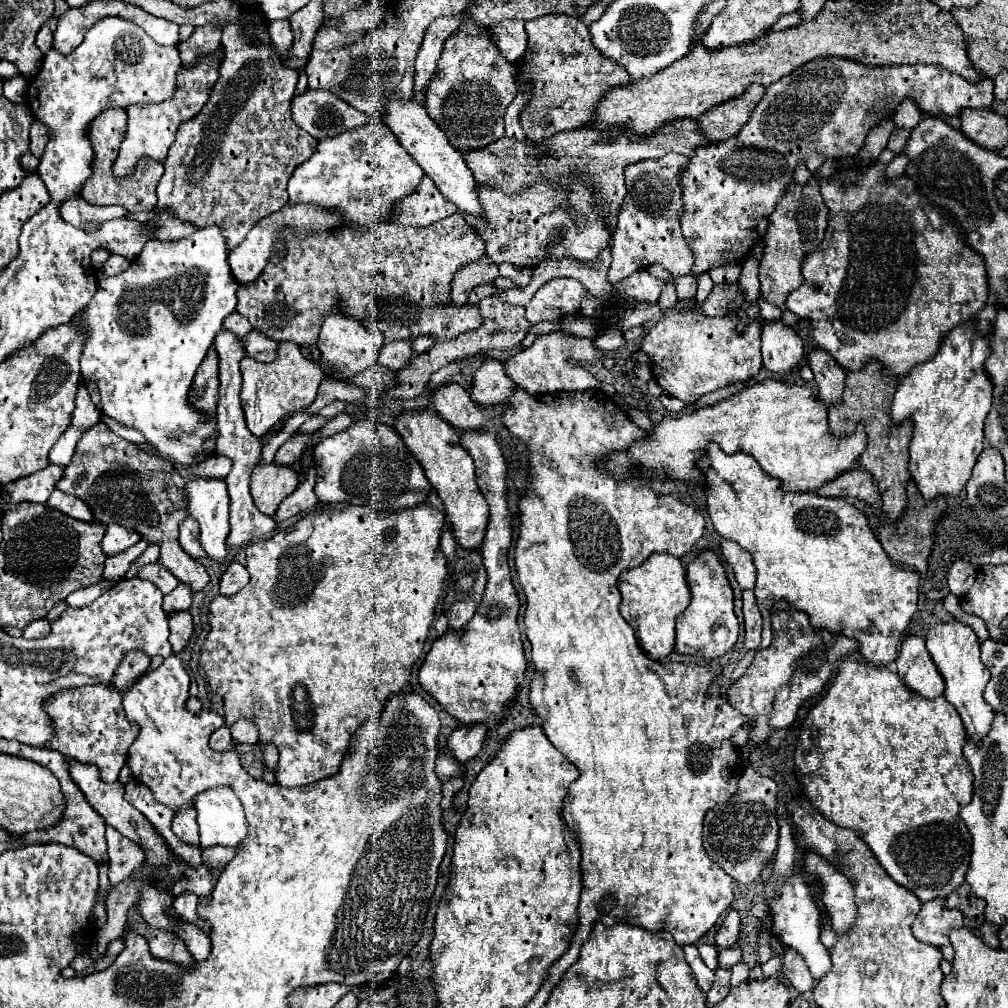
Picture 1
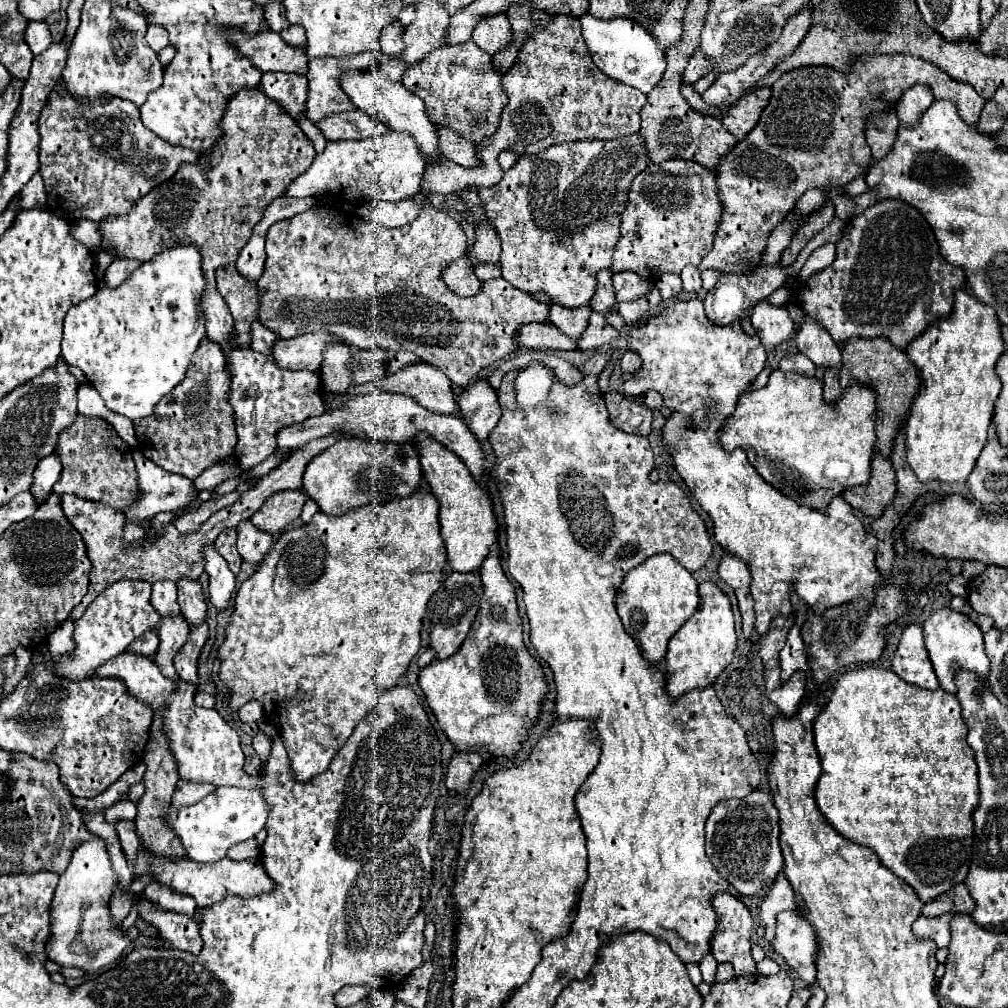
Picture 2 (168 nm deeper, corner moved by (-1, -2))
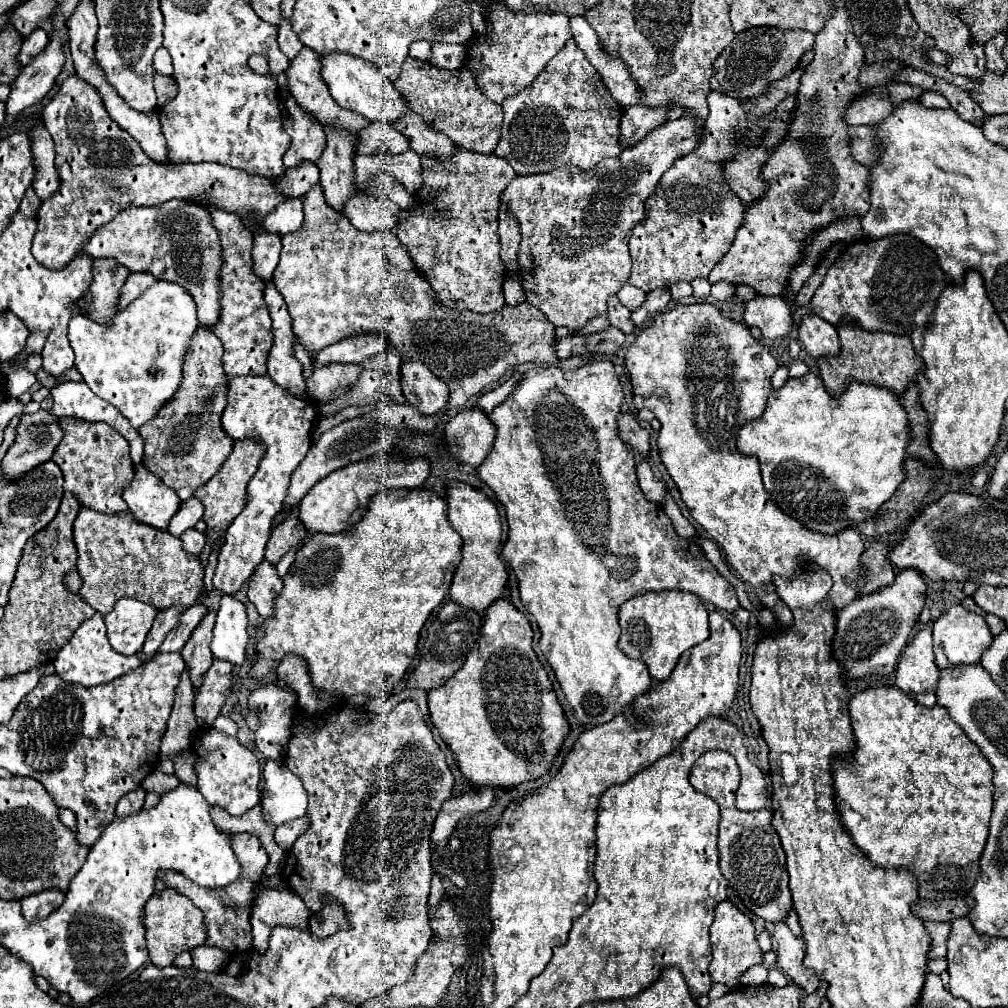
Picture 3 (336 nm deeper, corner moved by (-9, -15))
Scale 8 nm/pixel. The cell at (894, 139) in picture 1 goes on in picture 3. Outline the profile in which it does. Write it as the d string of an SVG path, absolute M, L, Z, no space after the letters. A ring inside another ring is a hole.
M870 125L848 129L850 153L864 167L874 167L878 161L878 147L874 145L872 133L874 133L874 127L870 127Z

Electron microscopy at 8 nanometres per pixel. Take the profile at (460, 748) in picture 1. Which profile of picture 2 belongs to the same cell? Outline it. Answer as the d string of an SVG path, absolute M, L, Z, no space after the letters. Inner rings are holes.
M476 750L470 752L454 752L454 756L448 762L446 772L446 788L456 792L466 792L470 786L470 780L478 766L482 764L482 756Z

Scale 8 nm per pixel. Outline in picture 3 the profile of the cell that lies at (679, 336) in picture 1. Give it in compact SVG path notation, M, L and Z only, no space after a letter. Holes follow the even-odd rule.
M698 303L698 305L676 305L674 309L660 313L654 323L634 339L634 343L626 351L626 369L634 387L634 406L640 410L650 409L660 421L658 431L658 453L660 459L678 485L682 493L682 501L688 507L690 515L700 523L708 535L722 547L726 561L730 567L738 571L738 575L754 587L756 599L768 607L780 623L790 625L792 617L778 617L778 613L786 613L786 605L778 599L774 591L772 577L794 577L804 571L806 559L814 561L822 569L826 569L834 581L828 601L842 609L852 603L858 591L860 555L864 551L864 543L860 535L848 527L836 535L820 535L806 529L796 519L788 517L776 503L770 499L768 491L762 487L760 464L756 457L746 457L736 449L738 431L750 421L758 419L766 407L766 399L774 389L770 383L772 373L778 369L778 361L770 353L768 347L758 343L744 323L734 323L726 319L714 305Z

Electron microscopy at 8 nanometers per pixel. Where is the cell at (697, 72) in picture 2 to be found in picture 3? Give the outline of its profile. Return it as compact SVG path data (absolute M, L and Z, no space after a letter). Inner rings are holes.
M626 107L620 123L620 143L624 147L634 147L640 139L644 139L652 129L664 123L664 117L670 107Z

